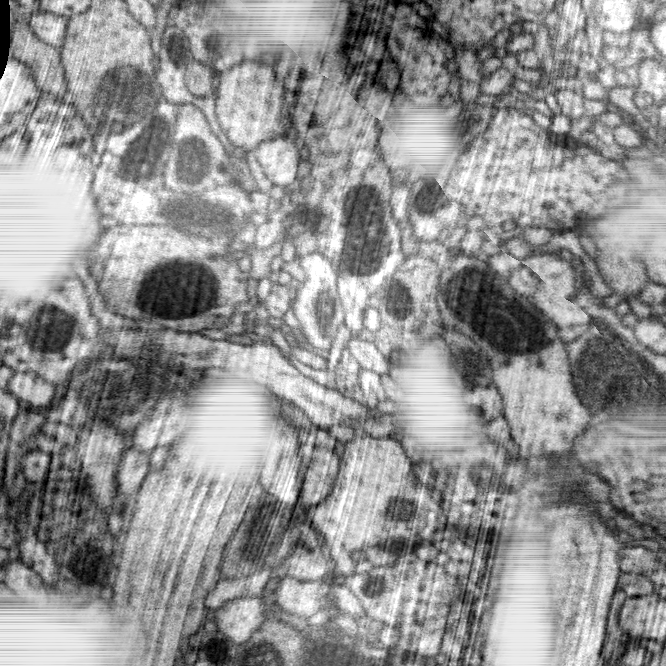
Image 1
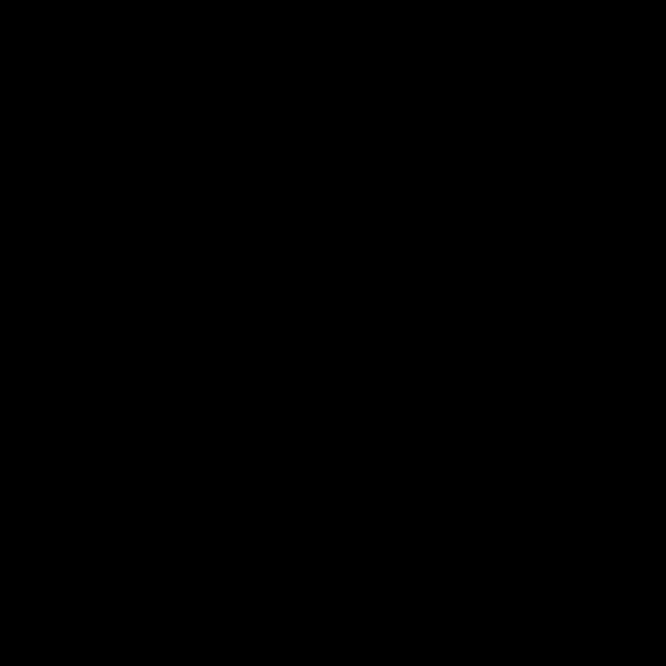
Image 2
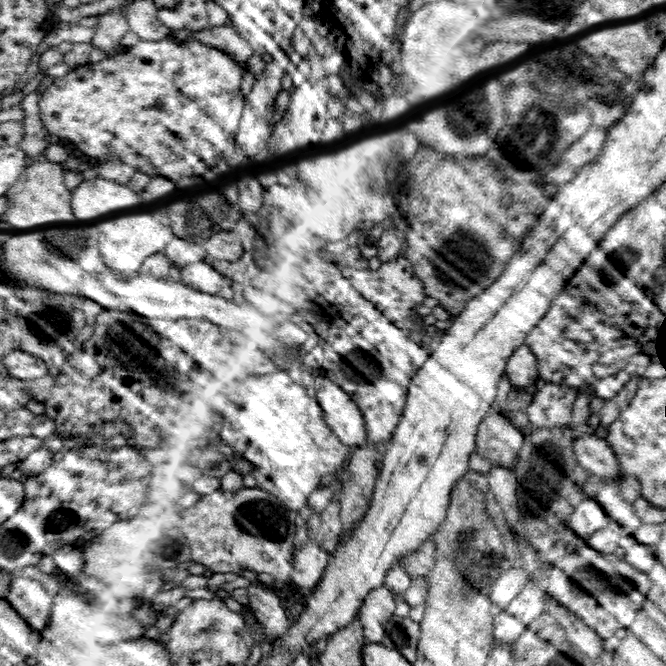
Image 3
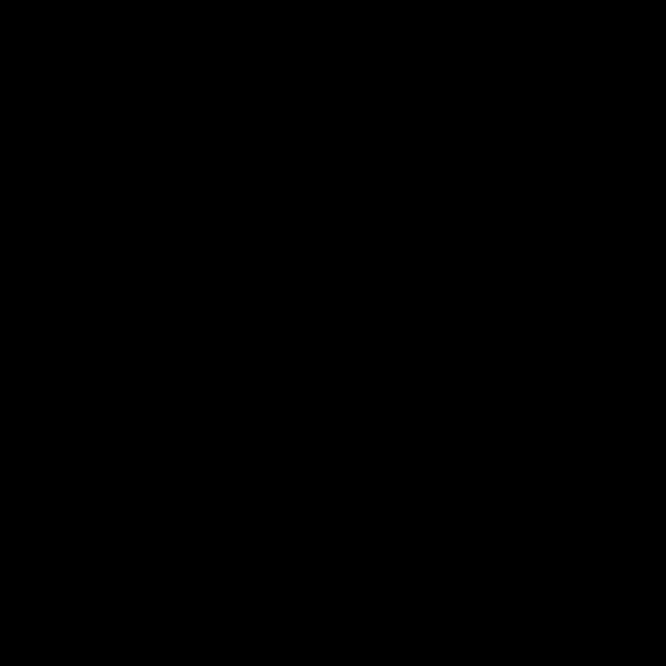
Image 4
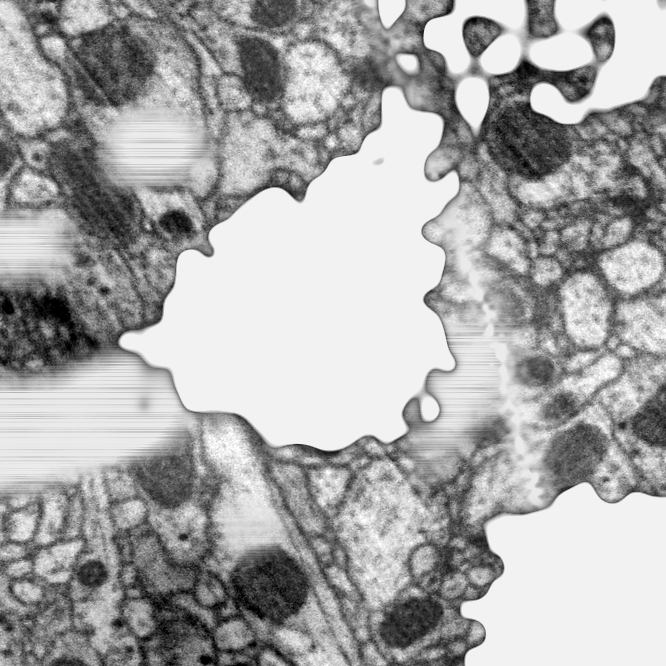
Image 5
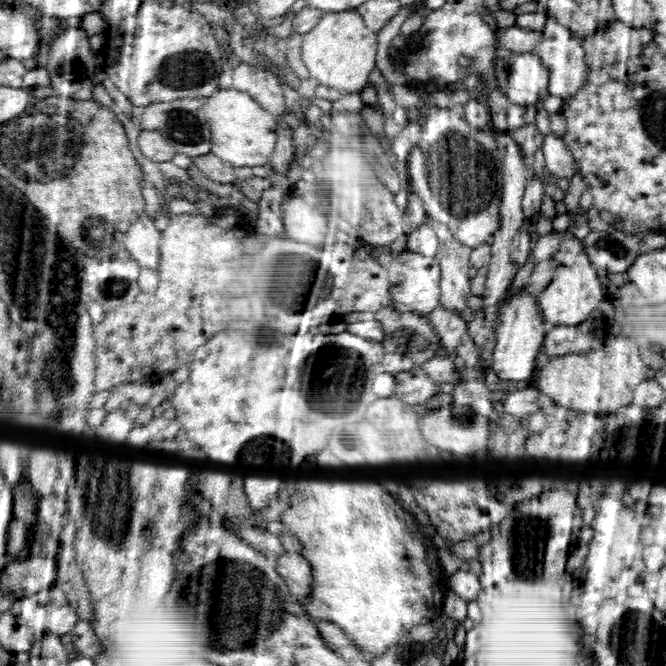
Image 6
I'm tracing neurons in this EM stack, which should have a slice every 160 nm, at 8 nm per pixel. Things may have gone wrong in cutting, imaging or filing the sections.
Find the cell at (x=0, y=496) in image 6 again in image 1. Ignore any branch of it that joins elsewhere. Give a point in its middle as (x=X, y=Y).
(x=20, y=578)

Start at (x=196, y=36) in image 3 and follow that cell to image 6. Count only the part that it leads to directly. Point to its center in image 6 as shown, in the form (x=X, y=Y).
(x=456, y=260)

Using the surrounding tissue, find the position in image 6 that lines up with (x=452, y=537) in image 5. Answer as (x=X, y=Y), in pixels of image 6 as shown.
(x=425, y=536)

